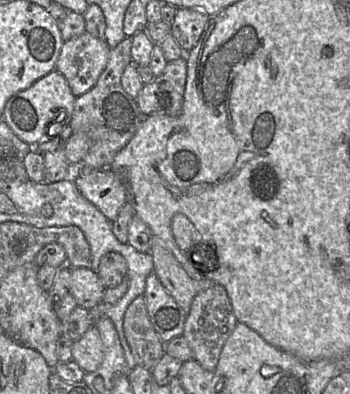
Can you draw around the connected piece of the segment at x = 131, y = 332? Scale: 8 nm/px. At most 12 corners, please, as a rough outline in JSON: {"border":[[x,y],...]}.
{"border":[[144,295],[124,314],[123,329],[135,362],[151,371],[165,354]]}

